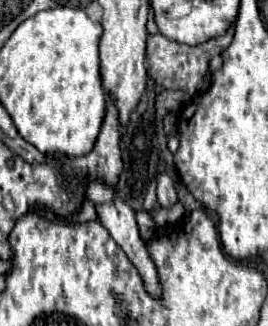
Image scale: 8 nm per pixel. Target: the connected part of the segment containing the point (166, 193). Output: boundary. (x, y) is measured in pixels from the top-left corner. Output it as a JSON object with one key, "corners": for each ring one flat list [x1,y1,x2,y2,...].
{"corners":[[168,174,158,176,158,206,160,208,170,208,178,202,176,192,174,192,174,182]]}

